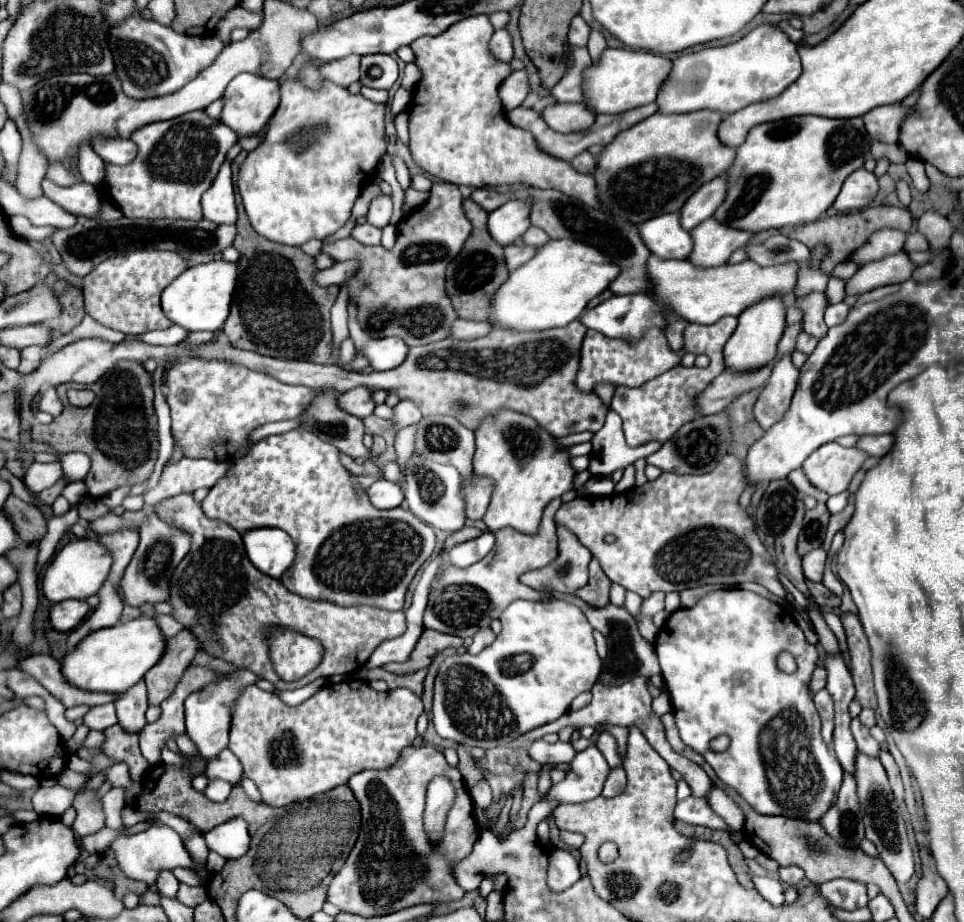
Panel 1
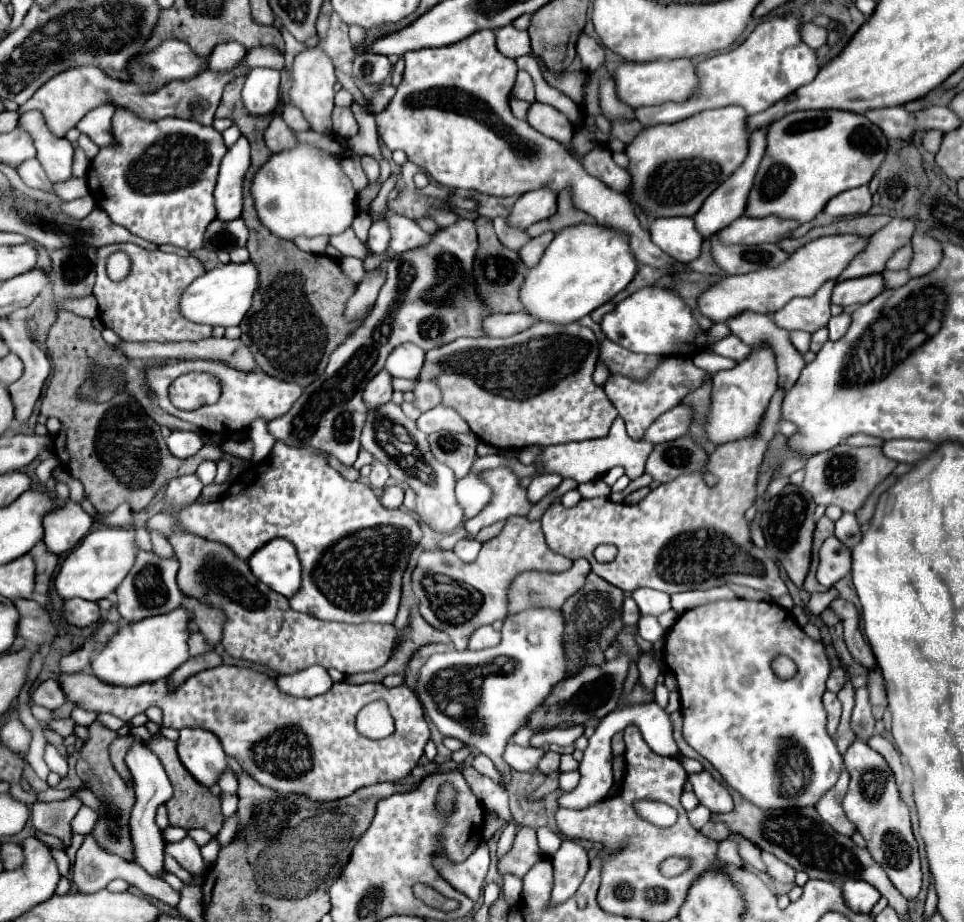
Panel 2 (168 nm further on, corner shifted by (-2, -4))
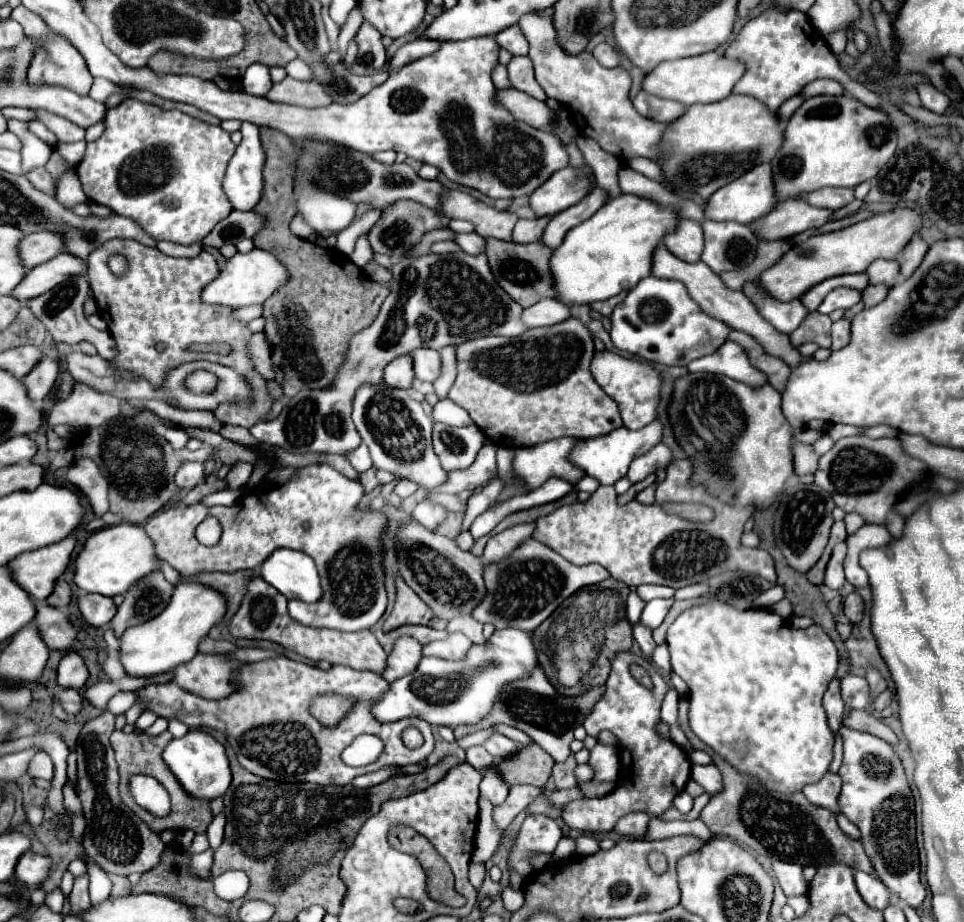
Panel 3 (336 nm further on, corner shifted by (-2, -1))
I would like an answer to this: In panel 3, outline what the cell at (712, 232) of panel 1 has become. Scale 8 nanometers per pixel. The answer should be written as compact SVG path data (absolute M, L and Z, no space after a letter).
M788 200L778 202L766 216L754 220L750 224L750 230L762 238L762 240L782 240L790 238L794 234L800 234L808 228L822 226L832 210L822 210L816 206L810 206L804 200Z

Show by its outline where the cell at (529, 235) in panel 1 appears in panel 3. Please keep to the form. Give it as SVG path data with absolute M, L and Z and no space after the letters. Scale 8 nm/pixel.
M446 190L442 198L442 210L448 218L470 220L482 238L492 236L498 240L512 240L512 230L518 220L516 214L508 210L496 210L458 190Z

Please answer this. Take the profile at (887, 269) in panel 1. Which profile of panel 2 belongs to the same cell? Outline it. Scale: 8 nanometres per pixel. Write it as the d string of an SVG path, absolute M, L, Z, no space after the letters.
M870 275L870 277L860 277L860 279L848 279L842 281L834 287L830 303L832 305L862 305L872 301L876 295L884 291L884 281L882 275Z

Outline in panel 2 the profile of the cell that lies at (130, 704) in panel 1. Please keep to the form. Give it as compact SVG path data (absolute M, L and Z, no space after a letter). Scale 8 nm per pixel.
M136 739L136 743L130 747L130 751L126 755L126 765L132 771L134 791L136 791L136 805L132 809L130 827L132 827L132 843L134 843L136 863L142 865L150 875L156 875L156 873L164 871L164 863L162 863L162 859L164 859L164 841L162 841L162 831L156 825L156 809L160 805L164 805L174 791L172 791L168 775L162 769L158 757L152 751L148 751L142 743L144 741Z

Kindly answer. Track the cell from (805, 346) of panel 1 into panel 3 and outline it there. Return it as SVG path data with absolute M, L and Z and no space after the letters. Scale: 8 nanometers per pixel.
M810 312L806 316L806 320L802 322L802 326L798 326L798 330L794 330L790 340L794 344L816 342L822 348L830 348L830 324L832 324L832 320L828 316L824 316L820 312Z

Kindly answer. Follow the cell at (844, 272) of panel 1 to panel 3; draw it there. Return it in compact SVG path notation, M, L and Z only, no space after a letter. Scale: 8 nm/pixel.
M746 282L744 286L744 294L758 304L760 314L772 324L772 326L780 326L778 330L782 330L784 334L792 334L802 318L808 316L808 308L802 306L800 300L790 300L790 302L778 302L774 298L770 298L768 294L762 292L762 288L758 286L758 282Z

